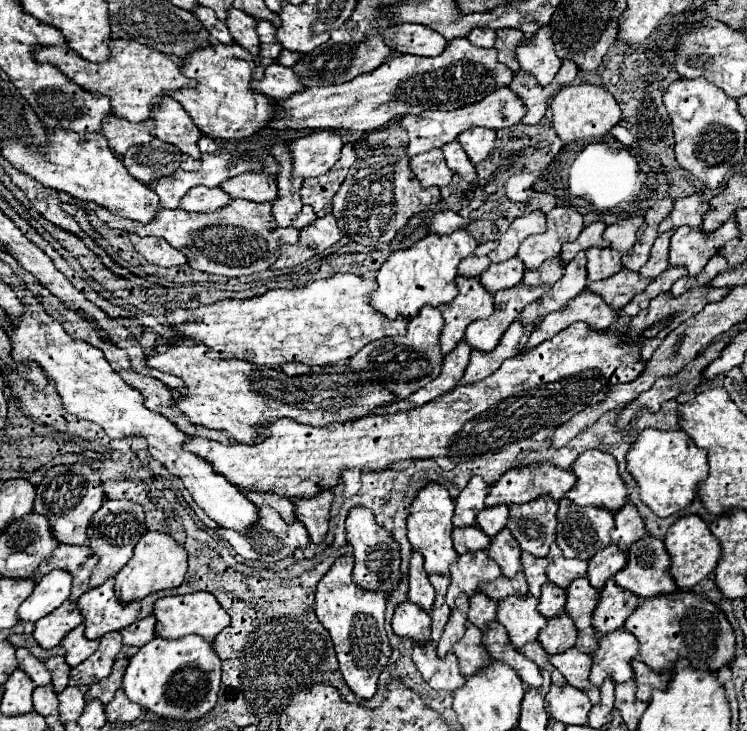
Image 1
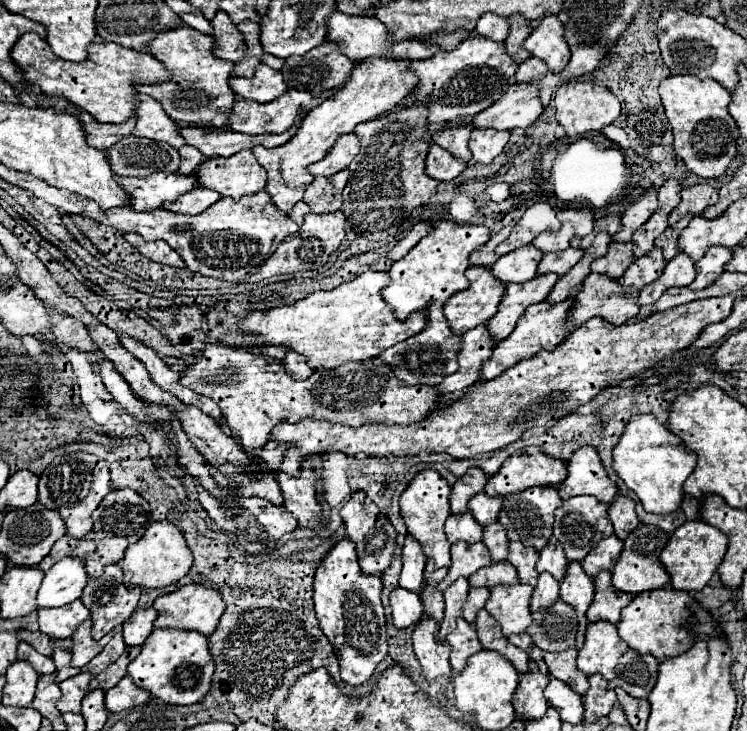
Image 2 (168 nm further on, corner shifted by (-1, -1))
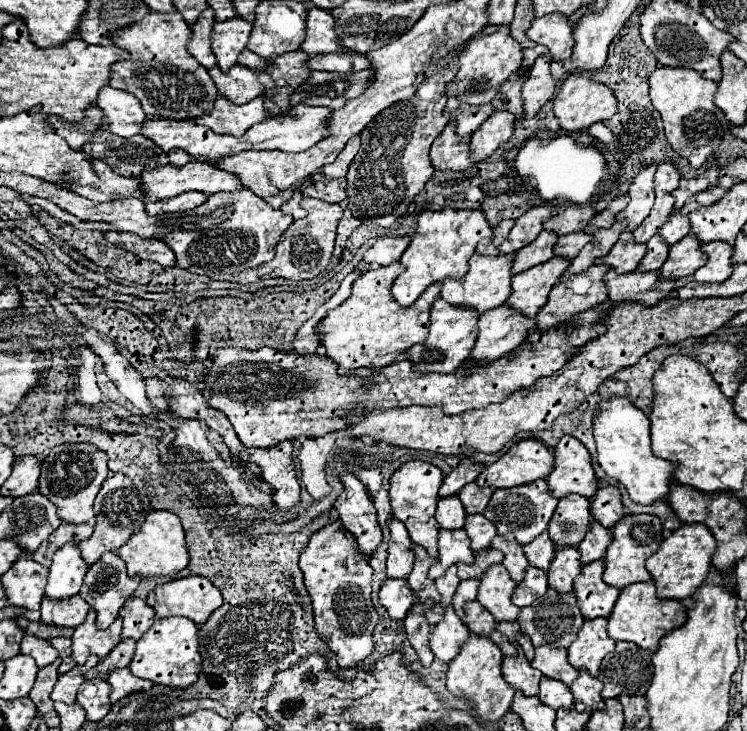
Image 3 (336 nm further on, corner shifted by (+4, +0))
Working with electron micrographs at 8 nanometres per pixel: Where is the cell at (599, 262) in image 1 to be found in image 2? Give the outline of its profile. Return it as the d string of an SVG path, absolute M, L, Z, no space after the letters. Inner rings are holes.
M611 242L607 254L603 258L593 260L591 272L619 278L633 264L633 260L635 260L635 256L633 256L633 244L631 242L627 242L627 244Z

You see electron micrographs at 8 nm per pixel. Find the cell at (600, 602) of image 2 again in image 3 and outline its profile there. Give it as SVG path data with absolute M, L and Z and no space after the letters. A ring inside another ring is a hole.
M592 561L582 567L580 577L574 583L574 595L578 599L578 607L584 619L610 617L612 607L620 595L616 587L608 587L602 581L604 561Z

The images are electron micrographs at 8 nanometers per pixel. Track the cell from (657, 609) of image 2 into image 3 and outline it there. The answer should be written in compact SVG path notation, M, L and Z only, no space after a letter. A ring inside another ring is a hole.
M652 581L646 583L632 583L620 591L620 597L614 605L612 615L608 617L608 635L614 641L632 641L642 649L656 651L660 639L686 623L686 611L678 601L670 599L658 599L656 597L656 587Z

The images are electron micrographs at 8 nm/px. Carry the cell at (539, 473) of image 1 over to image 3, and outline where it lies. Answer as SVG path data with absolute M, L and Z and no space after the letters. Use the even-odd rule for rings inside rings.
M524 439L512 445L496 463L486 465L478 475L480 487L520 487L548 477L554 467L554 457L538 439Z

